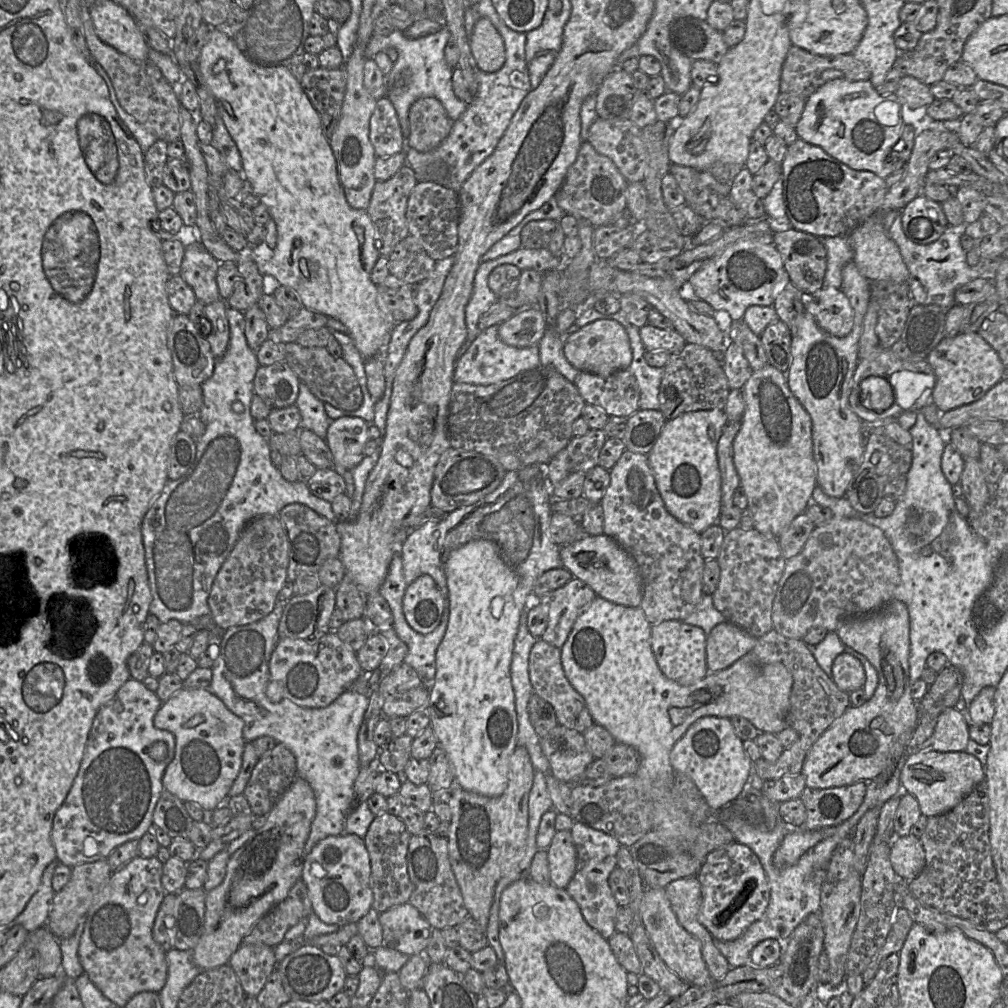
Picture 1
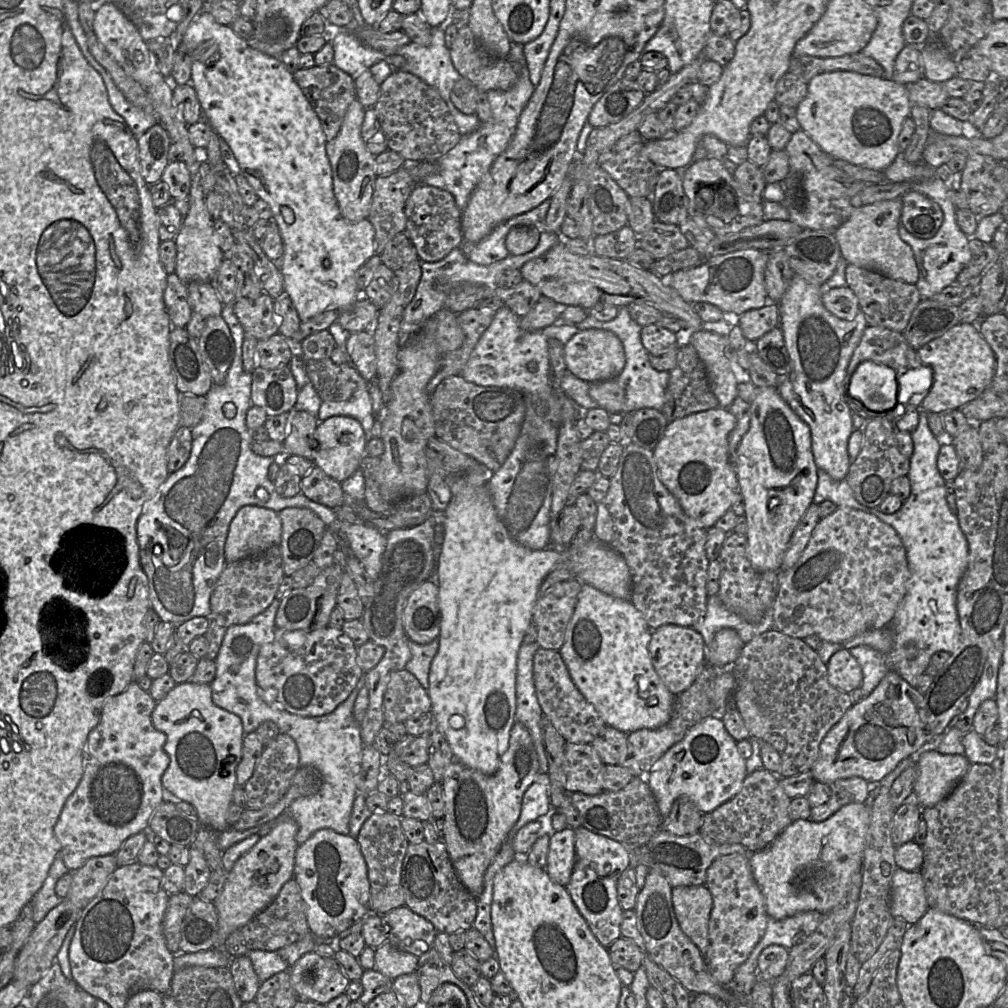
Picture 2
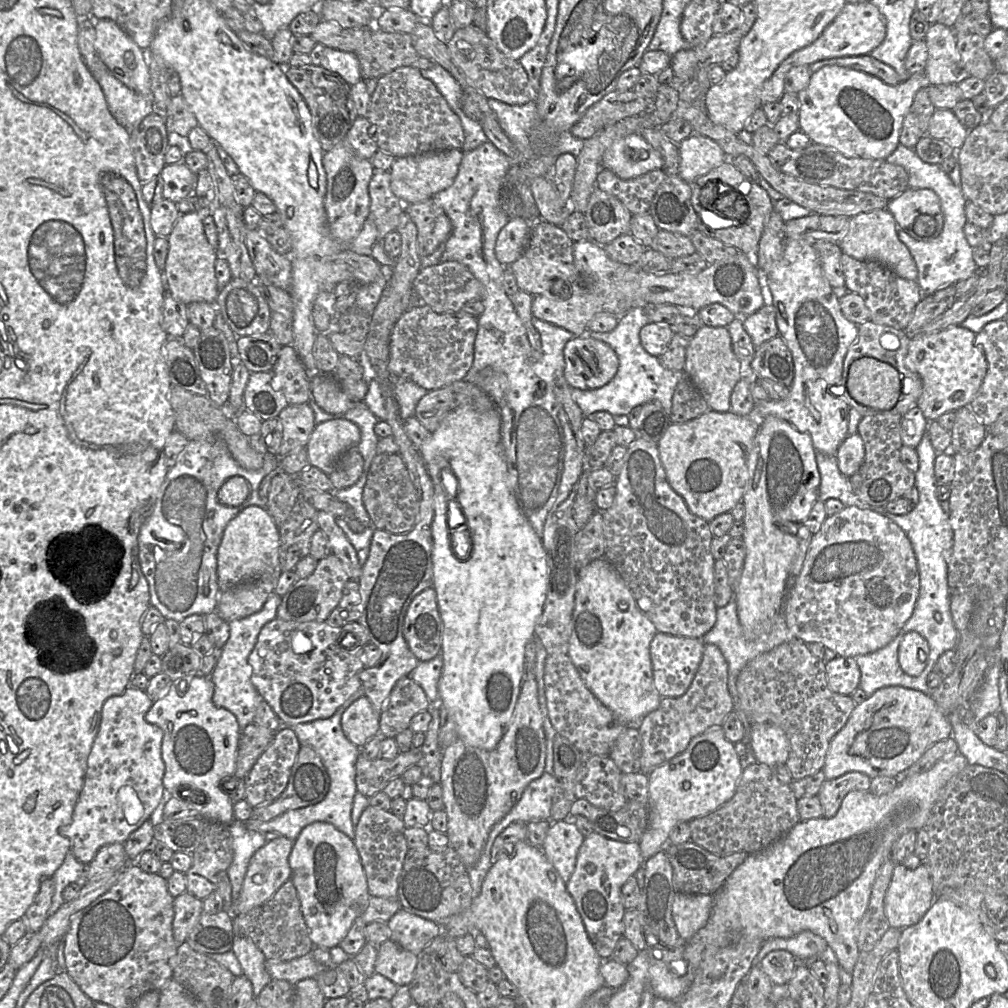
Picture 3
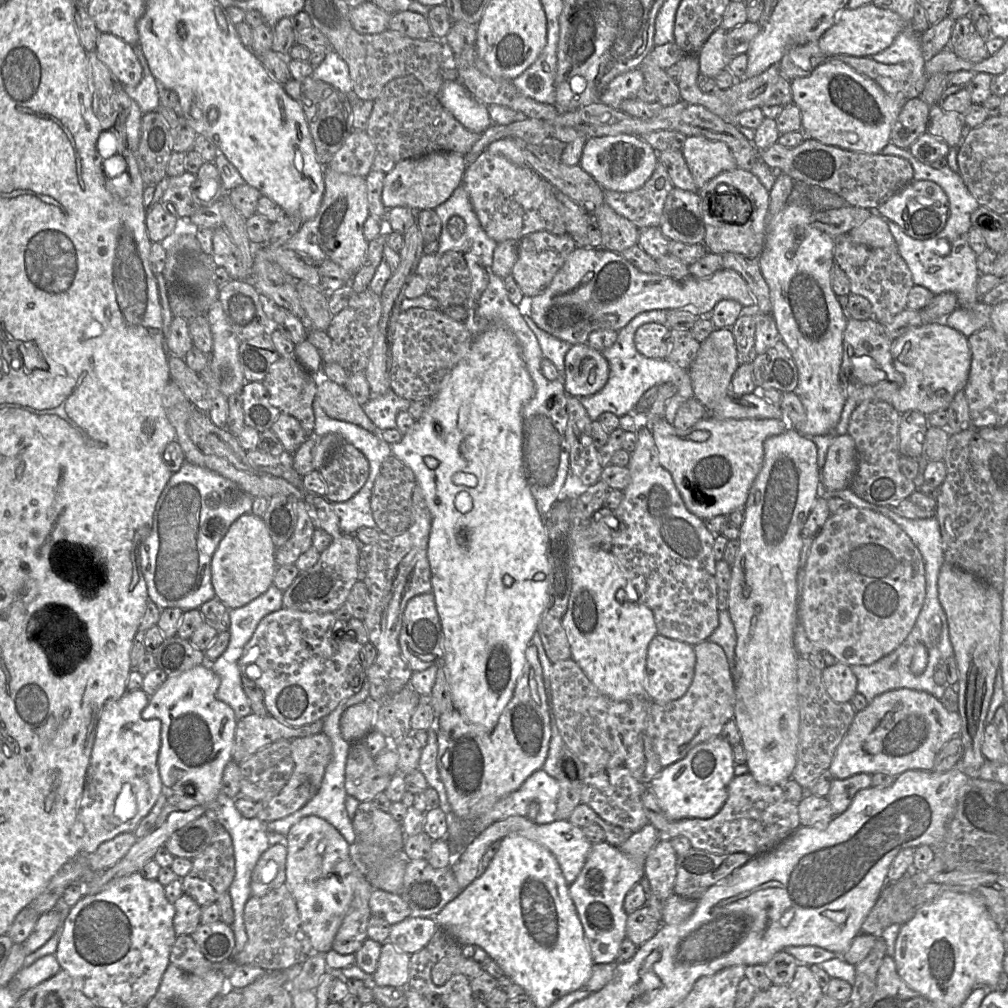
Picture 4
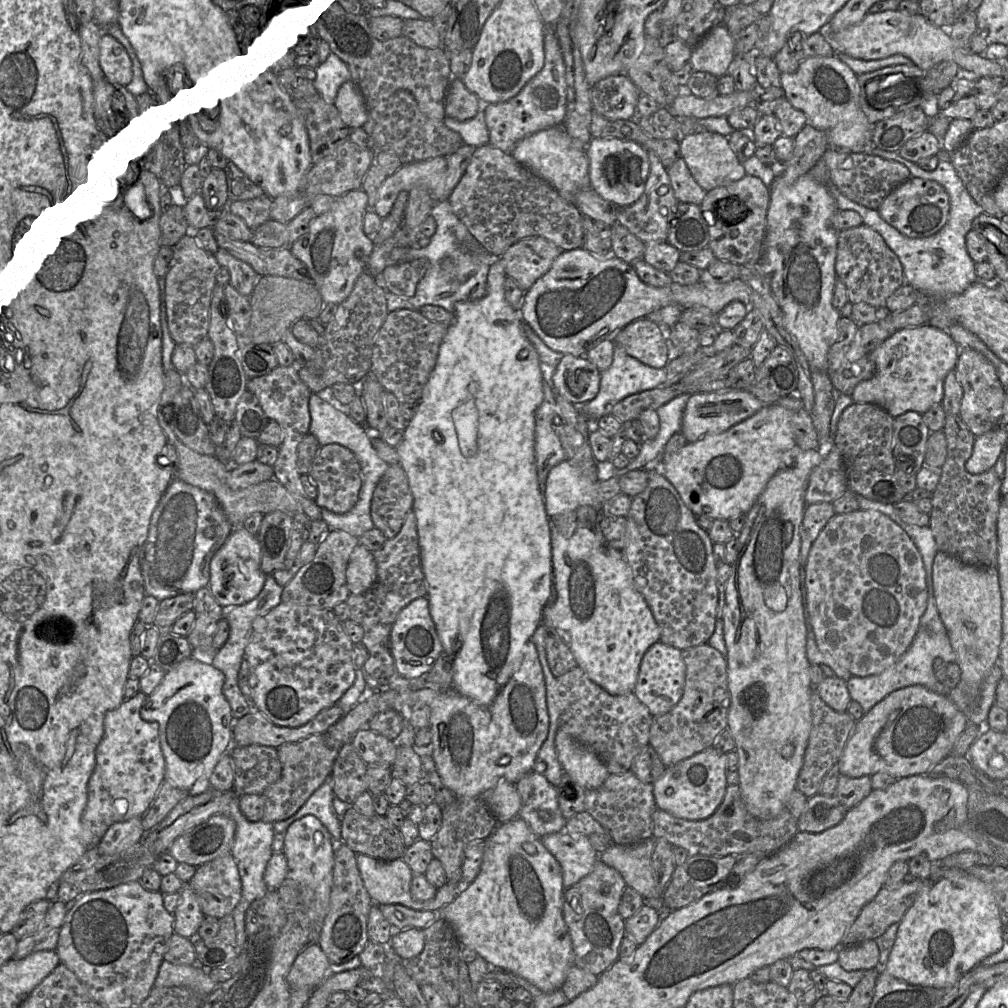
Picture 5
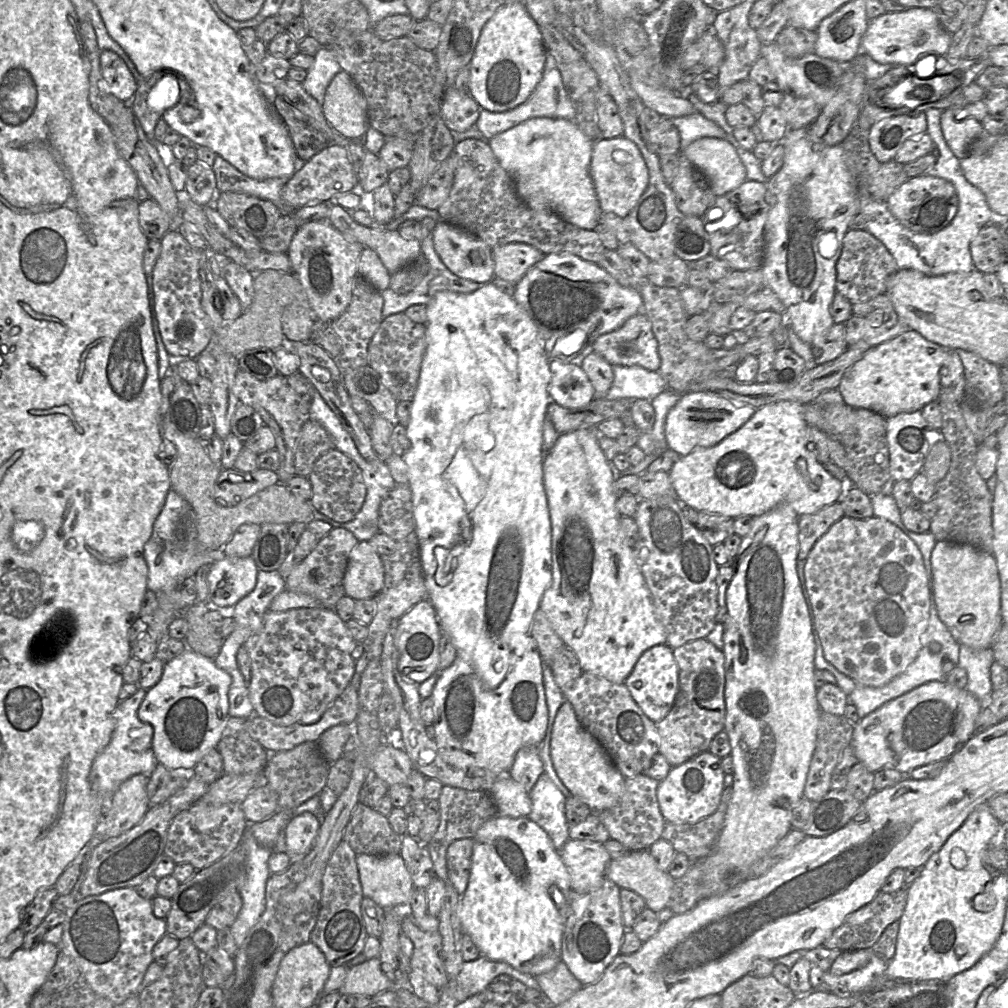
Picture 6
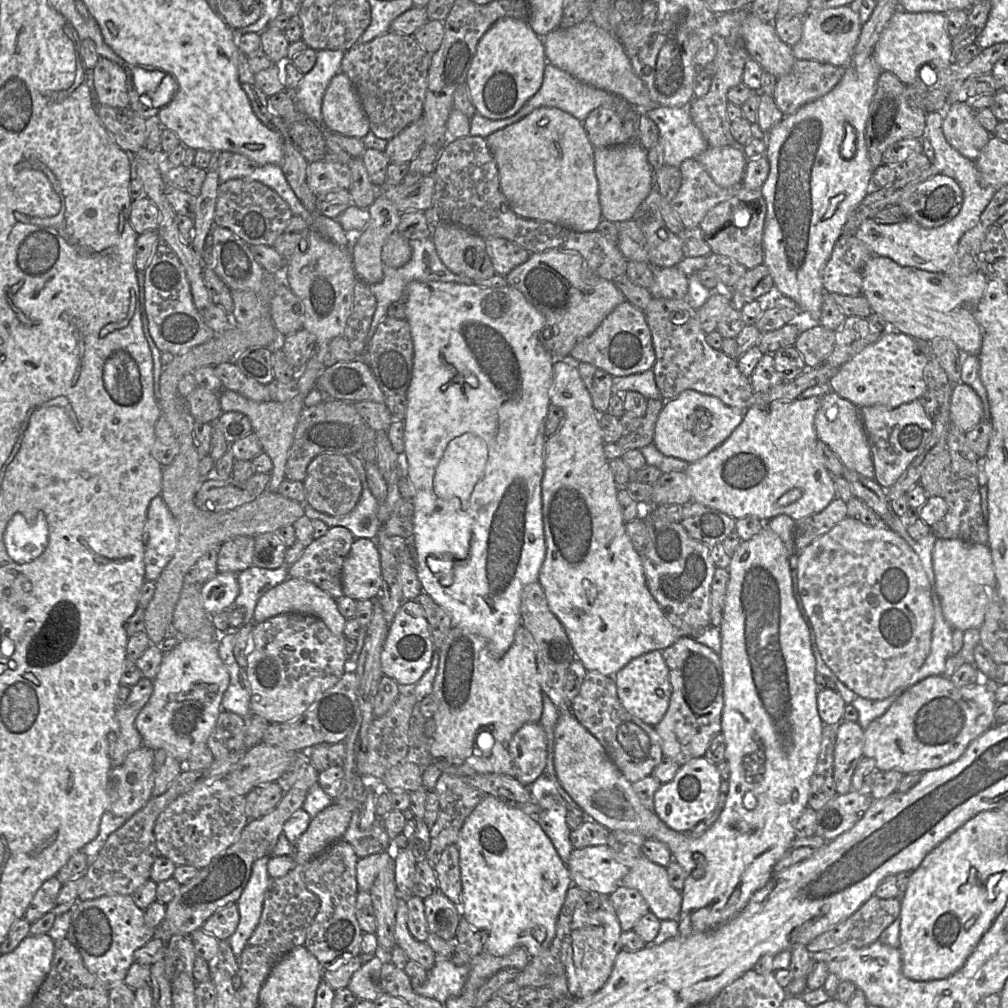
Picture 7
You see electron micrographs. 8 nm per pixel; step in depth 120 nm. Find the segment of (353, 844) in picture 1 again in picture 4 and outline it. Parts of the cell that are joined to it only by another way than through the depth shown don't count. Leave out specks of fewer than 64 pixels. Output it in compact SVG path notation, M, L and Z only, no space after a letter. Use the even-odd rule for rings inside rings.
M310 815L293 825L286 835L285 884L291 891L313 951L326 953L347 914L360 871L351 858L351 846L329 822Z

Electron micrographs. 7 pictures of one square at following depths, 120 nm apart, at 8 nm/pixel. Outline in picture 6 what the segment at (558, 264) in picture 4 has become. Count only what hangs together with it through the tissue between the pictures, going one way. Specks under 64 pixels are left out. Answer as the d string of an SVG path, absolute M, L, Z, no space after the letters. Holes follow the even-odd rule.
M519 242L507 243L492 249L496 277L517 284L526 272L544 258L537 248Z

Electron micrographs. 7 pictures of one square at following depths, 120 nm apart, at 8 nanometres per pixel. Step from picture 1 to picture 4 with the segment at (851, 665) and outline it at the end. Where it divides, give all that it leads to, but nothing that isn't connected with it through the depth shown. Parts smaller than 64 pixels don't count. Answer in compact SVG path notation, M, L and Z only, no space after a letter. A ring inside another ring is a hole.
M844 663L825 666L822 682L830 698L838 703L849 702L857 692L857 678L851 666Z

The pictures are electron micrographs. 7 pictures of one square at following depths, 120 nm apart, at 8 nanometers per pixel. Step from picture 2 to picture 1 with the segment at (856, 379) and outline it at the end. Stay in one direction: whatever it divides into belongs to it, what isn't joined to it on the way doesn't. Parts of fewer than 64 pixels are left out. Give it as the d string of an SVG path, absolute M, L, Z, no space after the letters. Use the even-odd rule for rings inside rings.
M869 376L861 382L859 398L865 408L877 413L886 411L895 402L889 381L878 376Z

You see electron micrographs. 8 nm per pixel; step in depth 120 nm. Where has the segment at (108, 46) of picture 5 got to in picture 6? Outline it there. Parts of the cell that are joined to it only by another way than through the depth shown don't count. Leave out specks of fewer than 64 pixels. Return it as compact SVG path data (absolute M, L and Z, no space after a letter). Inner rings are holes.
M112 50L100 53L100 66L105 89L124 103L134 97L138 84L124 60Z

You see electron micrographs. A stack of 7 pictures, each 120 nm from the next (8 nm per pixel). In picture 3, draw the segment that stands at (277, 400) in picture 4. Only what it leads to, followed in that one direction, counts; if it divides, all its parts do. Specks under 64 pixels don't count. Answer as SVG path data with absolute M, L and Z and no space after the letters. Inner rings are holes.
M292 345L281 348L272 373L273 388L284 393L289 405L308 403L311 398L309 372Z

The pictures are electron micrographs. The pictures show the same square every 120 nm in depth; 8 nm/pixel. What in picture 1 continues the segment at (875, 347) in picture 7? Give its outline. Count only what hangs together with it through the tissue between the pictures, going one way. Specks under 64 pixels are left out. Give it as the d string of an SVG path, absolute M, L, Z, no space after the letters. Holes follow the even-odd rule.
M959 333L951 338L944 337L929 353L927 361L936 378L932 402L941 412L978 401L1006 375L1006 368L998 354L979 333Z

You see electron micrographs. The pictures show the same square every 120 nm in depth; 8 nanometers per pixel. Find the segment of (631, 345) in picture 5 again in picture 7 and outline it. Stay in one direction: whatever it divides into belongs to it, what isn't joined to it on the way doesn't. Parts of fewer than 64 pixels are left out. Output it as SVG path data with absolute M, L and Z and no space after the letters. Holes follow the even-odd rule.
M625 300L612 310L592 334L573 347L570 357L600 368L612 377L628 376L652 369L656 355L644 311Z

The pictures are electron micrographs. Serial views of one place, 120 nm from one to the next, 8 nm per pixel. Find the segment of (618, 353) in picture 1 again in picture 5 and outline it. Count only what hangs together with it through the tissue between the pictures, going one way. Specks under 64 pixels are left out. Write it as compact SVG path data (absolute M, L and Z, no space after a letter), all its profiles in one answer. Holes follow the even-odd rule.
M565 354L551 377L555 392L577 406L597 396L602 372L586 356Z

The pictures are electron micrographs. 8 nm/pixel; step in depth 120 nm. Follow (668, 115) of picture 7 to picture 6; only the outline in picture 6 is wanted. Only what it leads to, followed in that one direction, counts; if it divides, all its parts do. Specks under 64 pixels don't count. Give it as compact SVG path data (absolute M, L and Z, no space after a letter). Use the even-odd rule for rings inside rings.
M698 112L670 119L679 132L680 151L700 138L726 139L727 136L726 132L718 124L706 119Z

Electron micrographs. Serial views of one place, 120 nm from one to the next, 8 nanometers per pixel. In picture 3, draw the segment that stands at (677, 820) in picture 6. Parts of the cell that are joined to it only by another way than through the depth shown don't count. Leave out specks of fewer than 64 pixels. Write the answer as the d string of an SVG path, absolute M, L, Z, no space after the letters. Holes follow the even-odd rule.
M713 726L694 737L687 748L668 762L654 768L648 774L649 814L647 827L639 841L641 855L645 860L664 849L669 843L669 834L678 822L690 822L714 812L735 794L743 768L735 752L734 744L728 741L721 726Z

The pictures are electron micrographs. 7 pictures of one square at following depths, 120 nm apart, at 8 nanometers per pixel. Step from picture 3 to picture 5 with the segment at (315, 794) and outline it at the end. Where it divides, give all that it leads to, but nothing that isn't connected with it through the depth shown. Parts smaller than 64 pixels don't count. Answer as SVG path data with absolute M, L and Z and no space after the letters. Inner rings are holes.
M326 733L312 735L294 743L285 743L278 748L282 765L281 777L263 792L265 810L262 821L275 823L293 816L309 797L331 775L340 748L335 746Z

